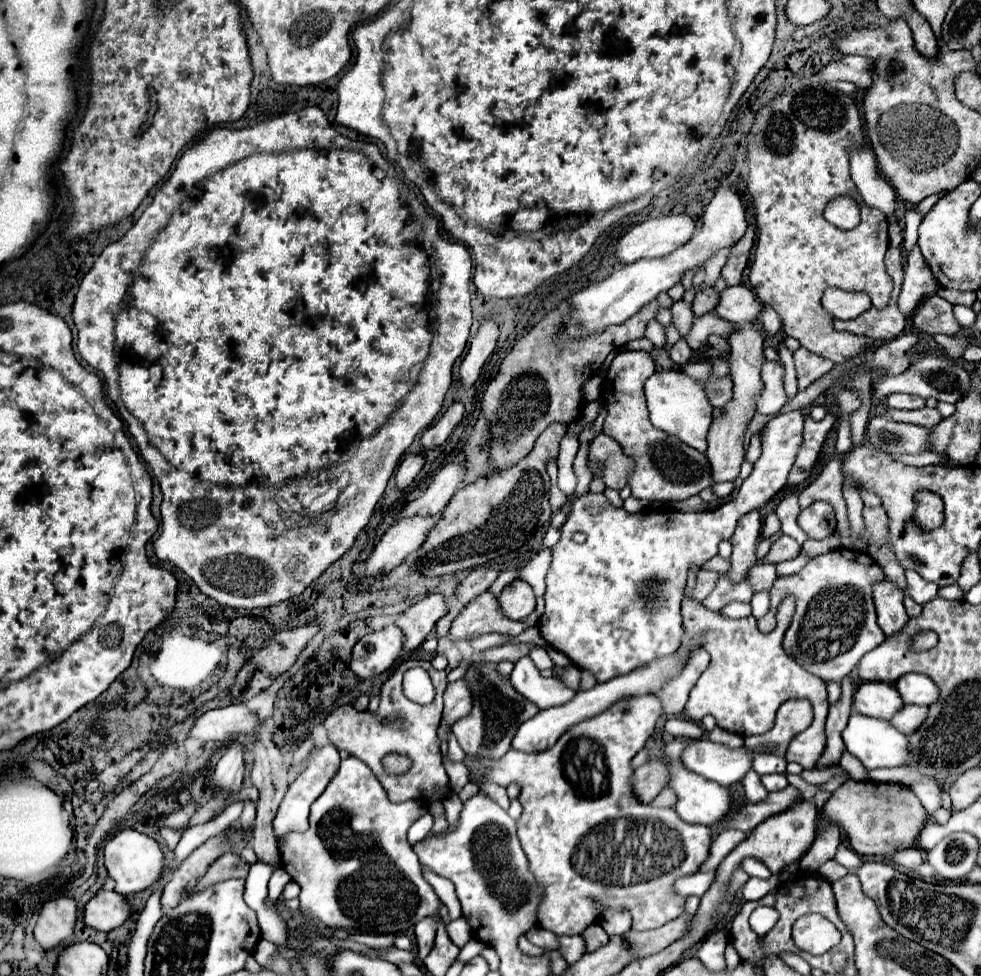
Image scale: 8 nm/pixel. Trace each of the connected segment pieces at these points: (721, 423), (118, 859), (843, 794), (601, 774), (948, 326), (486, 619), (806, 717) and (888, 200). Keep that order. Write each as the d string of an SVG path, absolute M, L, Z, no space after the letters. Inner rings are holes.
M738 328L734 334L728 336L728 342L732 346L732 352L728 356L730 362L730 374L734 382L734 396L732 400L724 406L722 414L712 420L710 432L708 432L708 450L706 456L712 464L712 478L714 482L726 482L726 480L736 480L740 474L740 466L744 460L744 432L756 412L756 398L760 396L764 384L760 378L760 368L764 364L764 354L762 354L762 334L752 328Z
M122 830L116 836L112 836L104 848L104 860L110 878L114 878L116 882L114 890L124 896L150 888L154 882L160 880L164 872L164 852L160 844L152 836L146 836L136 830Z
M848 780L844 782L824 804L822 814L830 820L834 820L844 834L848 836L850 846L860 854L860 856L890 856L896 852L896 846L902 844L904 848L916 848L918 846L918 834L926 824L926 810L912 792L912 788L904 784L888 784L888 782L856 782Z
M636 696L620 700L610 710L572 726L552 748L544 752L526 754L510 748L500 760L476 760L474 756L464 758L466 766L478 774L478 786L484 784L484 780L492 780L500 786L520 786L518 800L524 810L518 820L518 838L526 852L530 872L544 888L536 914L540 928L558 936L582 934L598 920L602 908L612 908L630 912L634 930L652 930L684 912L686 898L676 896L672 884L680 876L696 874L706 862L710 856L712 830L702 824L688 824L680 820L674 806L656 808L644 804L632 792L634 768L630 760L644 748L662 712L662 704L656 696Z
M936 294L928 296L912 318L914 328L926 334L956 334L960 330L960 324L956 322L952 308L954 306L948 300Z
M490 592L480 594L478 598L474 598L460 614L458 618L452 622L450 628L450 638L454 642L458 640L472 640L478 638L482 634L490 634L490 632L506 632L512 636L518 636L522 630L526 630L526 626L534 626L538 620L538 616L530 616L528 620L514 622L508 620L502 612L500 606L496 602L496 598Z
M790 700L790 702L784 702L780 708L778 708L778 714L776 714L776 724L772 730L760 734L760 736L746 736L744 738L744 744L746 746L760 746L760 744L778 744L780 748L786 748L790 744L790 740L806 730L808 726L812 724L812 704L810 700Z
M862 146L852 152L852 180L862 194L864 203L879 209L889 224L898 223L895 216L896 192L894 188L878 176L876 172L876 156L868 146Z

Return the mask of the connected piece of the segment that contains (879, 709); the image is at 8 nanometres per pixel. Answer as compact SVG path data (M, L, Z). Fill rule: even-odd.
M864 682L854 694L854 710L864 716L892 720L892 716L904 706L904 700L896 692L894 684Z

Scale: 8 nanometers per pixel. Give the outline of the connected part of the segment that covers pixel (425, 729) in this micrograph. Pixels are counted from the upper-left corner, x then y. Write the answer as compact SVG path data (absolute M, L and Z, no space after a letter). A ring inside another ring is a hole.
M406 660L402 662L396 672L384 682L382 692L380 692L380 708L378 714L370 712L358 712L352 706L340 706L336 708L328 718L326 718L326 730L330 736L330 742L336 744L340 750L348 750L352 756L360 758L366 762L372 772L378 776L382 786L388 792L388 798L392 802L424 802L432 804L438 800L438 794L444 786L448 786L448 774L442 766L442 754L440 754L440 738L438 738L438 726L440 726L440 716L442 716L442 692L446 688L446 672L438 672L432 668L430 662L426 660ZM422 666L428 670L432 684L436 688L436 698L432 704L416 704L408 700L402 692L402 676L408 668ZM382 718L390 718L390 724L380 724ZM388 754L400 754L408 756L412 760L412 766L404 774L388 774L384 770L382 758Z

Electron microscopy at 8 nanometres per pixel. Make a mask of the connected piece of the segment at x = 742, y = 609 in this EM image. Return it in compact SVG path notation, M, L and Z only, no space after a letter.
M730 602L728 606L724 606L720 610L720 614L728 616L728 618L744 618L750 614L750 604L748 602Z

